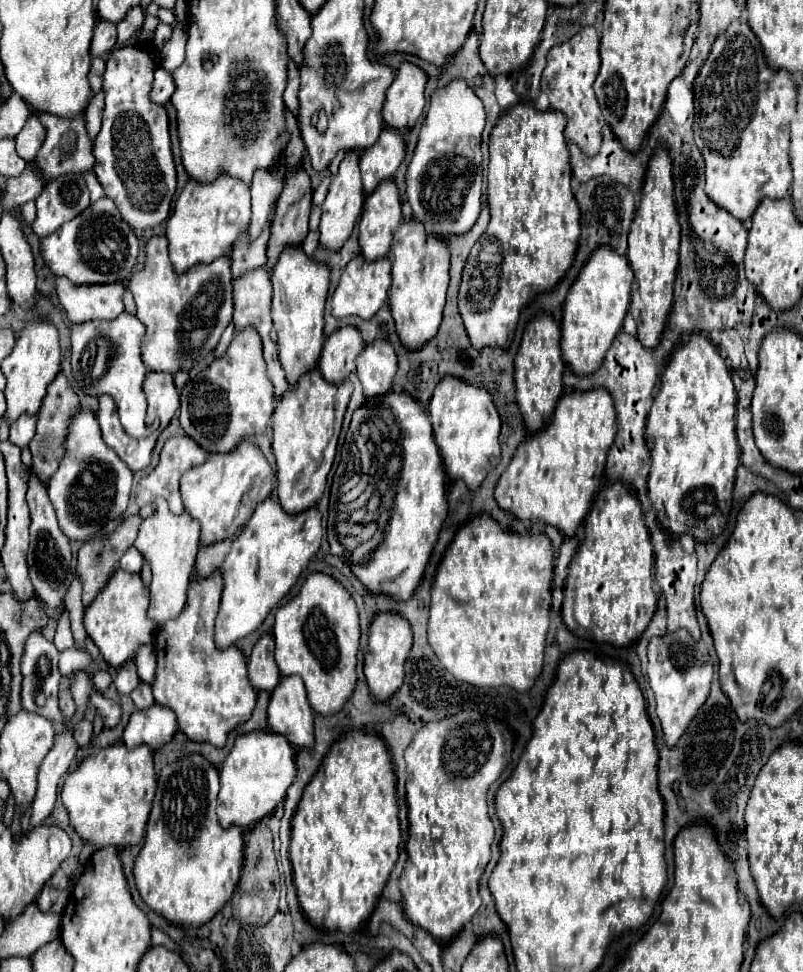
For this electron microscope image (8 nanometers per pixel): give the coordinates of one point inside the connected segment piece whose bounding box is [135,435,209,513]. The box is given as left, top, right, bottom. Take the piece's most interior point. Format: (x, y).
(180, 452)

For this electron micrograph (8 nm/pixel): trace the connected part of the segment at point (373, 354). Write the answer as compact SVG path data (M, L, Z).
M385 339L369 343L357 359L357 375L367 399L389 393L395 371L397 371L397 355Z

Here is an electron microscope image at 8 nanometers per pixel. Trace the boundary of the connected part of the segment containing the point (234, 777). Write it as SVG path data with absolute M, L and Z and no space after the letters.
M253 731L247 735L239 735L235 739L233 751L221 765L219 779L219 805L217 815L221 827L241 827L249 829L253 823L271 815L275 807L285 799L287 789L291 787L297 775L295 767L295 751L283 735L271 731Z

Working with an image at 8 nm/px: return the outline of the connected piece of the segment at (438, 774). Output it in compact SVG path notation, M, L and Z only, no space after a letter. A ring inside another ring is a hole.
M461 711L455 717L445 717L441 721L431 721L409 743L405 749L407 761L407 807L409 807L409 841L407 841L407 863L401 877L403 891L403 911L407 919L431 933L439 941L449 941L469 923L469 919L481 907L481 897L477 893L479 877L491 855L491 841L495 827L489 819L487 791L501 775L513 749L513 735L509 729L485 717L477 711Z

